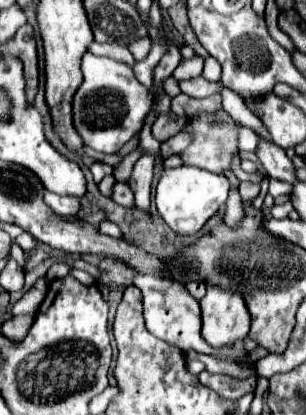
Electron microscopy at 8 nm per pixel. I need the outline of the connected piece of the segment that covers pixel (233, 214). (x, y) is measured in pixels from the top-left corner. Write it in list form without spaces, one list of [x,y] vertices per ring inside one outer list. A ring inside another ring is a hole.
[[[231,187],[229,197],[227,197],[227,203],[225,203],[225,205],[227,205],[227,211],[225,211],[225,223],[235,225],[237,221],[241,221],[243,205],[241,205],[241,197],[239,197],[237,187]]]

